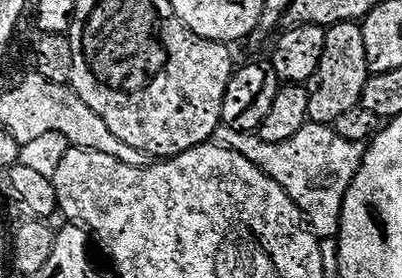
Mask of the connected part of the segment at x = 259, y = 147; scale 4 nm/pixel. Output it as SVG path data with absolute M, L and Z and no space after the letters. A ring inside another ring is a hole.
M298 130L288 141L270 143L259 136L252 135L247 139L248 148L244 154L249 157L263 172L293 197L293 201L306 216L309 225L313 228L315 235L319 237L337 236L341 230L342 205L346 194L354 183L355 175L344 175L342 171L336 173L336 165L332 165L332 171L324 171L322 165L314 165L314 157L322 157L328 151L322 149L308 149L308 143L304 141L302 147L298 147L298 137L302 137L302 130Z

